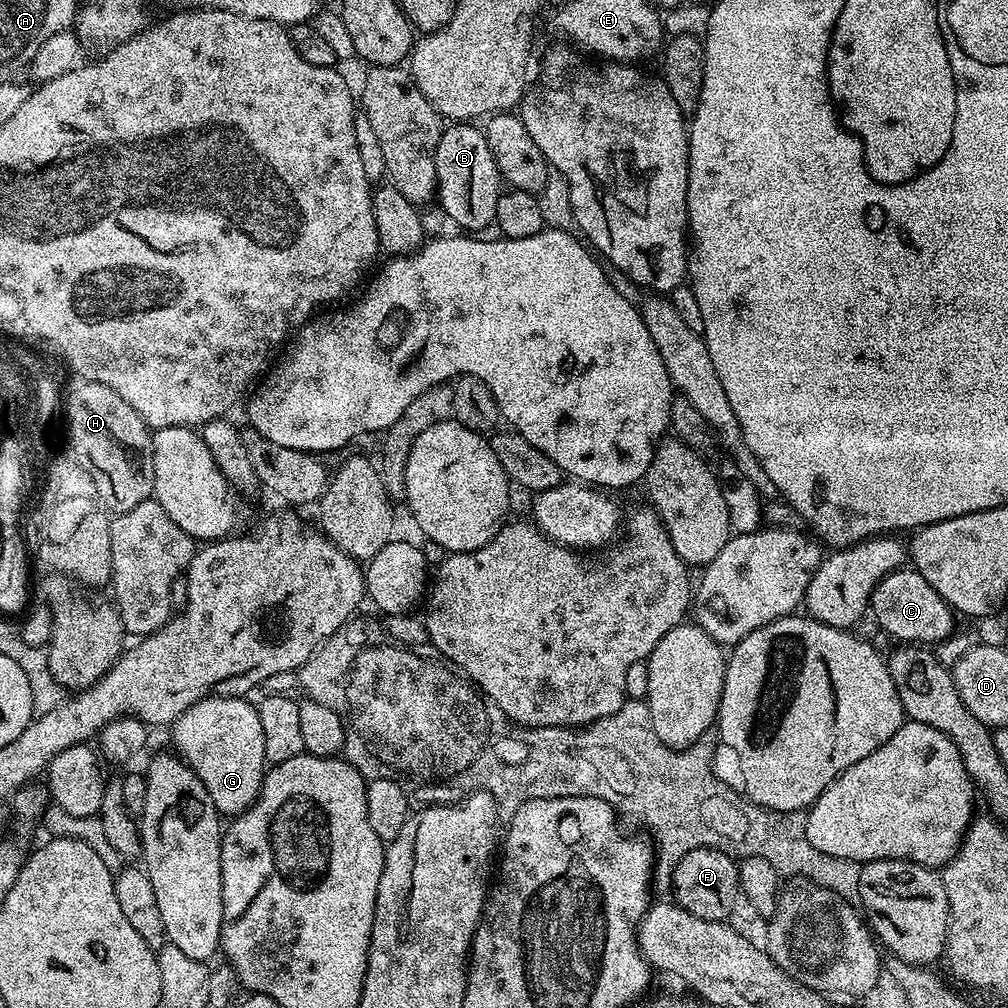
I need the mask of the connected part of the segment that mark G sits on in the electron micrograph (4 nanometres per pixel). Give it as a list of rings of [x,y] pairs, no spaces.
[[[207,696],[205,700],[199,700],[194,706],[190,706],[185,710],[180,717],[176,720],[174,727],[171,729],[172,740],[176,743],[175,751],[178,753],[181,760],[184,761],[188,767],[194,770],[194,774],[202,782],[202,786],[206,786],[206,790],[210,794],[210,798],[214,802],[214,806],[224,818],[235,818],[243,815],[245,811],[251,806],[252,803],[258,798],[260,787],[264,781],[264,774],[266,771],[266,761],[264,755],[266,754],[266,742],[262,742],[262,722],[260,721],[260,713],[257,705],[247,704],[247,699],[239,696]]]

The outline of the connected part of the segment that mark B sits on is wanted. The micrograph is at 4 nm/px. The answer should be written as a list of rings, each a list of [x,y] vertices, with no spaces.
[[[468,122],[445,127],[436,151],[436,196],[440,208],[457,224],[457,229],[479,233],[479,228],[492,228],[502,191],[500,171],[488,145],[487,135]]]

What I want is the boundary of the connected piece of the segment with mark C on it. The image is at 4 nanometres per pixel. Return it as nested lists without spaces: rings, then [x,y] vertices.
[[[913,568],[896,569],[884,576],[873,589],[870,610],[881,628],[904,644],[932,646],[948,639],[955,631],[953,609]]]

